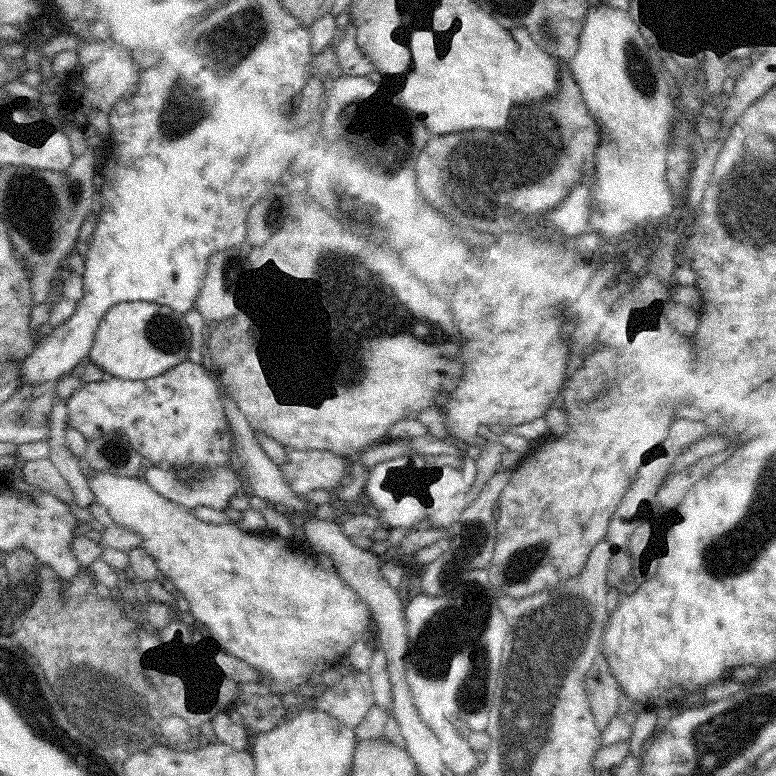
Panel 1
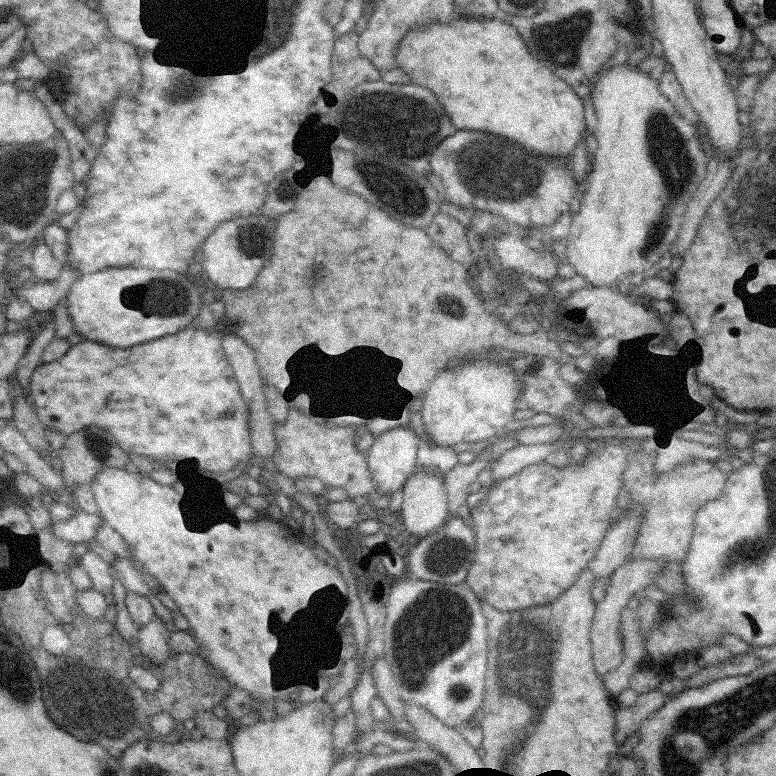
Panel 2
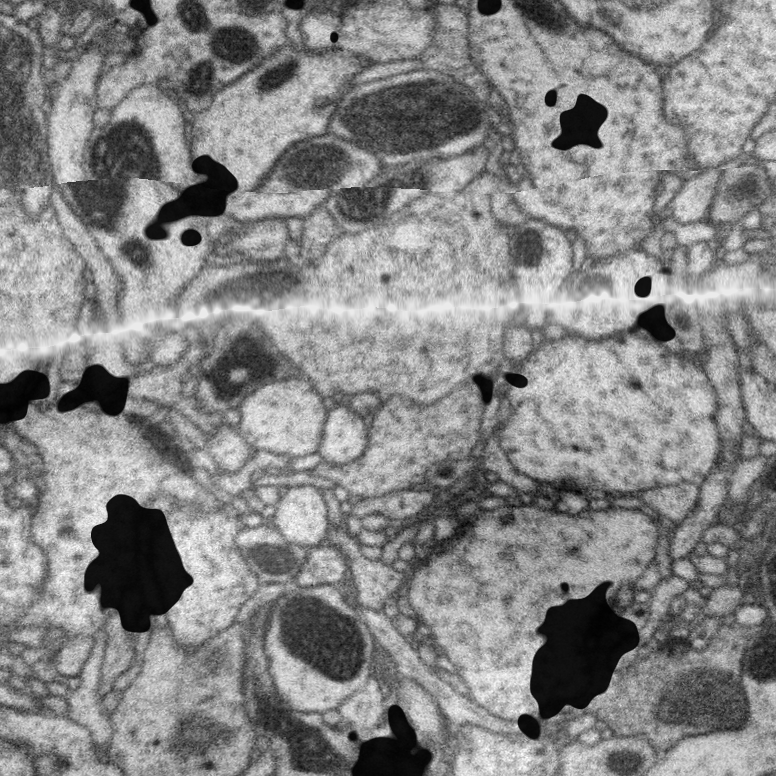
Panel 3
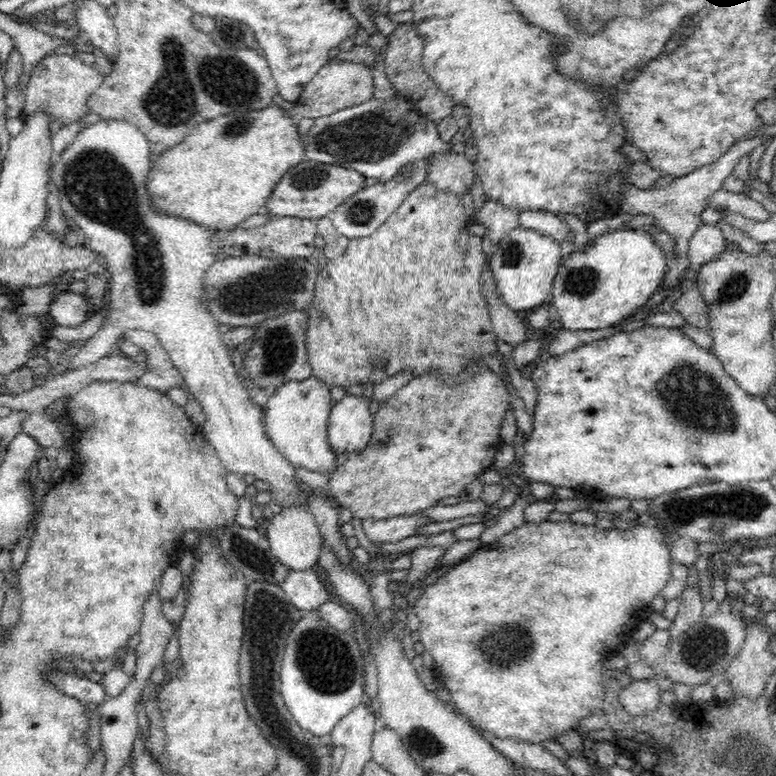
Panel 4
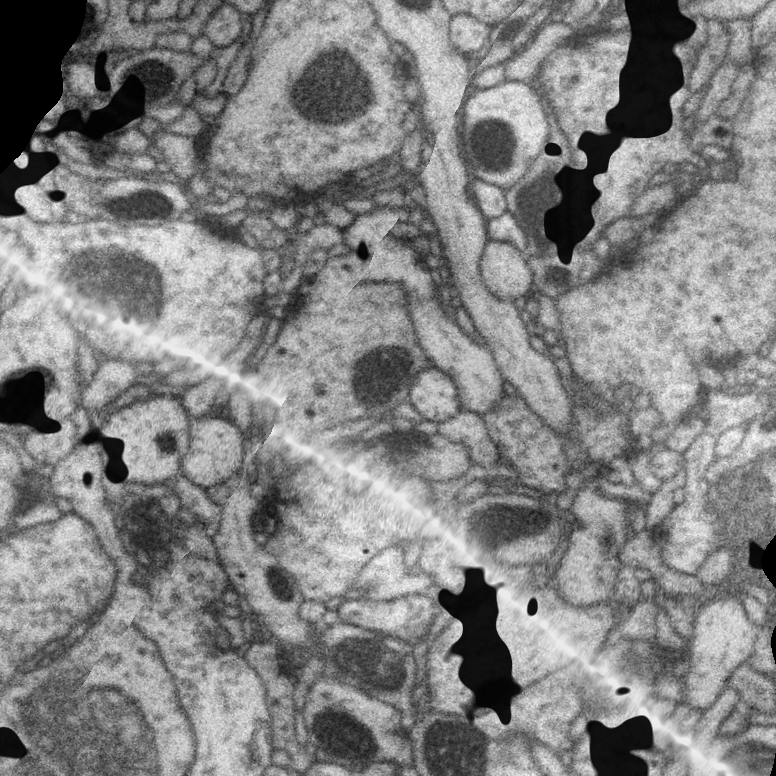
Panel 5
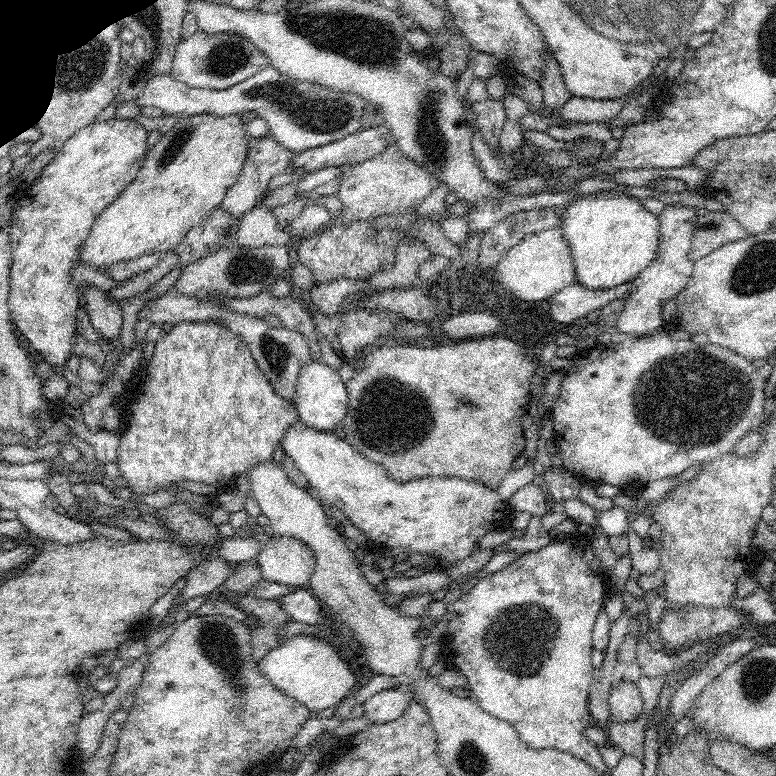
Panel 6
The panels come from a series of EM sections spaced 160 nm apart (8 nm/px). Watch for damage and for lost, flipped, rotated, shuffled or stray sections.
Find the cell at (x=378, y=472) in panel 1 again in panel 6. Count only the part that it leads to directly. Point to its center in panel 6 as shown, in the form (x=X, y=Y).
(x=320, y=397)

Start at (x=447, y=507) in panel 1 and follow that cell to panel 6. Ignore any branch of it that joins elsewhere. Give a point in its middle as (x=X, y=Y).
(x=284, y=562)

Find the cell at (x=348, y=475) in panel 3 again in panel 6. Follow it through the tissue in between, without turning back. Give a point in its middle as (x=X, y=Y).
(x=453, y=416)

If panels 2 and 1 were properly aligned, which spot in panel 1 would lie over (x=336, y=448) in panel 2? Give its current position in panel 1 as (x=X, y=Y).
(x=336, y=466)

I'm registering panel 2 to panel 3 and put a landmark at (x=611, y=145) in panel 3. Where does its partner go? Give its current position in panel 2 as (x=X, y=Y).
(x=198, y=147)

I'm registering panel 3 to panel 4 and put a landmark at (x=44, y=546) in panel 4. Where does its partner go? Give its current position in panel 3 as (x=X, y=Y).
(x=6, y=582)

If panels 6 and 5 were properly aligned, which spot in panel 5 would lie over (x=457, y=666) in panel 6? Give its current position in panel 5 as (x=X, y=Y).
(x=402, y=65)

